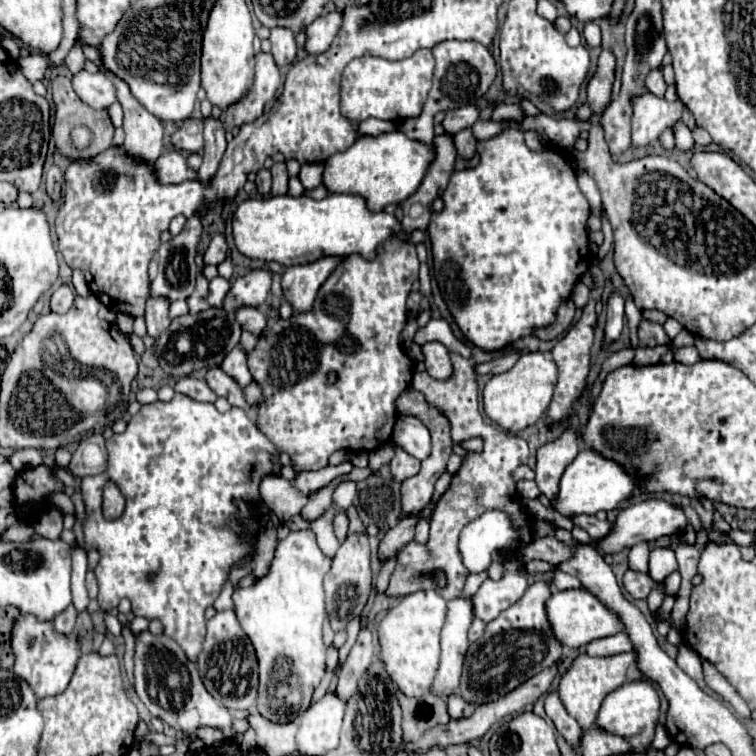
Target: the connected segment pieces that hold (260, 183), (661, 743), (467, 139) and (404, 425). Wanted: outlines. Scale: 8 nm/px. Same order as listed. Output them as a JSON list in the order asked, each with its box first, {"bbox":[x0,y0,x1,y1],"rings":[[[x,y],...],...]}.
[{"bbox":[256,168,272,196],"rings":[[[262,168],[256,176],[256,186],[258,186],[258,192],[262,196],[268,196],[270,194],[270,184],[272,184],[272,178],[270,178],[270,172],[266,168]]]},{"bbox":[652,724,670,750],"rings":[[[658,724],[658,726],[656,726],[656,736],[654,736],[654,740],[652,740],[652,748],[664,750],[668,742],[670,742],[670,736],[668,736],[666,728],[664,728],[662,724]]]},{"bbox":[454,128,476,158],"rings":[[[464,128],[460,132],[454,134],[454,144],[456,144],[456,150],[460,156],[464,158],[472,158],[474,156],[474,144],[476,144],[476,138],[472,134],[470,128]]]},{"bbox":[392,418,432,460],"rings":[[[398,418],[392,440],[418,460],[424,460],[432,450],[430,430],[418,418]]]}]

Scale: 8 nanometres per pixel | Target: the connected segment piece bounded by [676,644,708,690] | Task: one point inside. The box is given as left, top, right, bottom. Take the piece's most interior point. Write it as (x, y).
(688, 660)

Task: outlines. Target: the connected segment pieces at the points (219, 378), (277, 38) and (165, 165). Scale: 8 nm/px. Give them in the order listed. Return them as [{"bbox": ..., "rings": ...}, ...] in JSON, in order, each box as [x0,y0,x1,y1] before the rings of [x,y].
[{"bbox":[204,368,250,408],"rings":[[[210,368],[204,376],[206,384],[210,386],[210,390],[216,394],[216,396],[224,396],[232,406],[238,406],[238,408],[250,408],[248,402],[244,400],[242,396],[242,388],[238,388],[238,384],[234,384],[234,380],[230,376],[226,376],[220,368]]]},{"bbox":[270,26,296,66],"rings":[[[276,26],[270,30],[270,42],[272,42],[272,56],[278,66],[288,66],[294,62],[296,56],[296,38],[294,32],[286,26]]]},{"bbox":[154,150,198,184],"rings":[[[168,150],[168,154],[162,154],[154,164],[158,164],[158,180],[162,180],[162,184],[198,180],[198,172],[188,166],[186,156],[178,150]]]}]

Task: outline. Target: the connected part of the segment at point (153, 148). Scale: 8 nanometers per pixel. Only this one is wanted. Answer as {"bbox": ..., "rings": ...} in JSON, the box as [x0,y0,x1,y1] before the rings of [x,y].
{"bbox":[110,76,164,160],"rings":[[[110,76],[114,80],[118,100],[124,108],[124,148],[130,152],[130,156],[142,156],[142,160],[156,160],[162,154],[164,146],[164,124],[160,118],[150,114],[132,94],[122,80],[116,76]]]}

